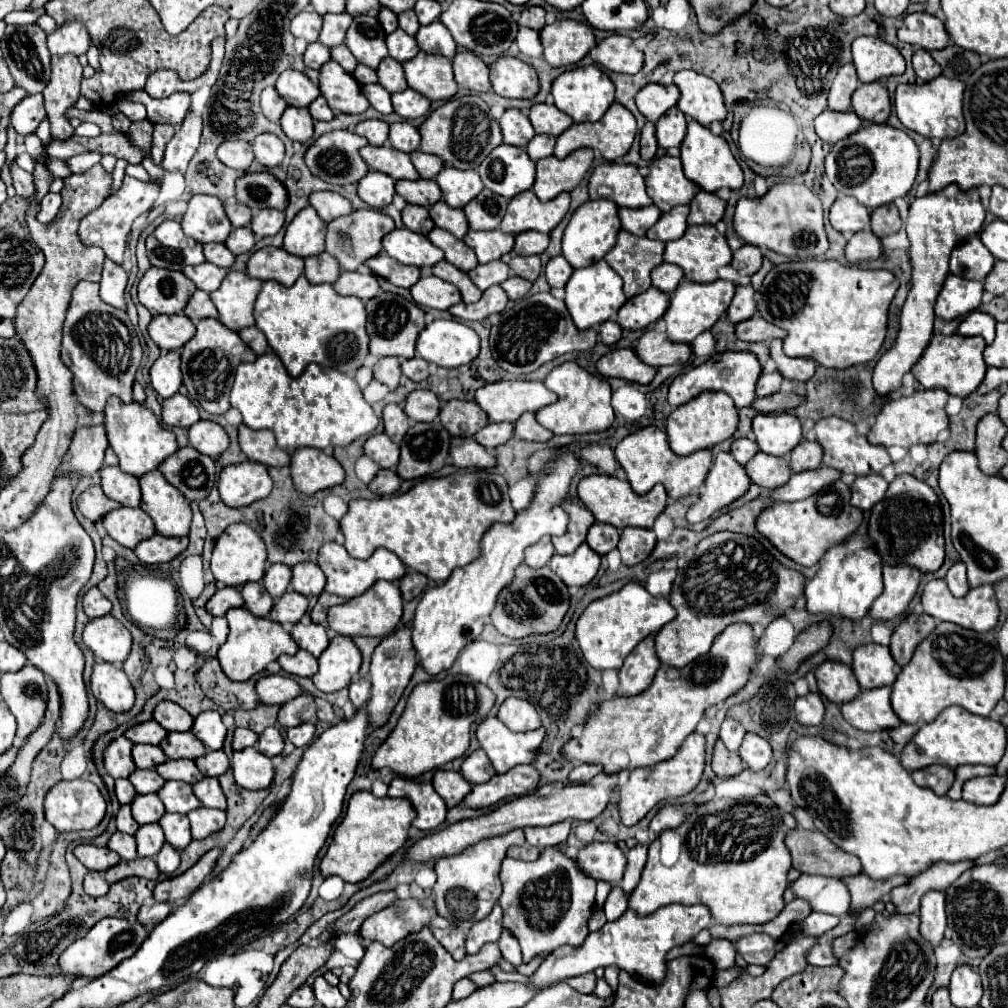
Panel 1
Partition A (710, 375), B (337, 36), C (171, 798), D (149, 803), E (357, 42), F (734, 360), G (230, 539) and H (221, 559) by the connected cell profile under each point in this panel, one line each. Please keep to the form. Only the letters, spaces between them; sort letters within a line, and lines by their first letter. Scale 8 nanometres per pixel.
A F
B
C
D
E
G H

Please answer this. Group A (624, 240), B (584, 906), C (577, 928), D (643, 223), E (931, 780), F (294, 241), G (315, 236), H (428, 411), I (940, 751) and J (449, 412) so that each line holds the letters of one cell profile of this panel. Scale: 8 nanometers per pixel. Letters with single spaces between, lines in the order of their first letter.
A
B C
D
E
F G
H
I
J

